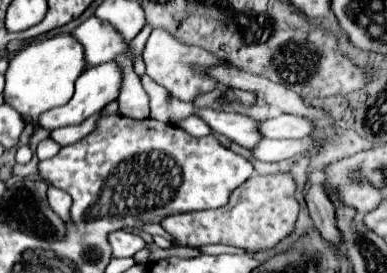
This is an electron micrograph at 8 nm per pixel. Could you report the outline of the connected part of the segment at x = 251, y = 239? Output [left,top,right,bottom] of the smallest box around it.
[161,172,299,250]

